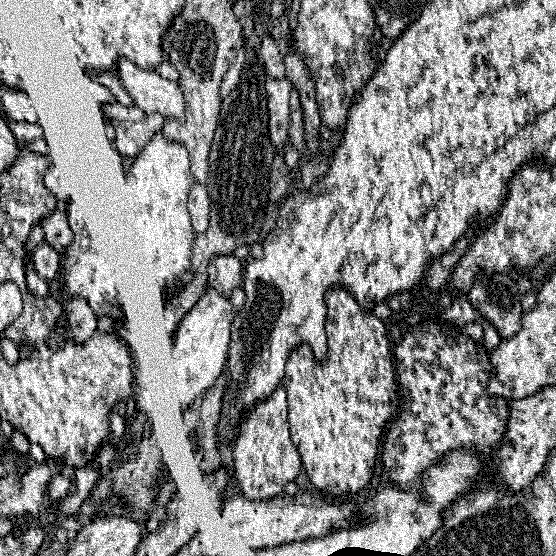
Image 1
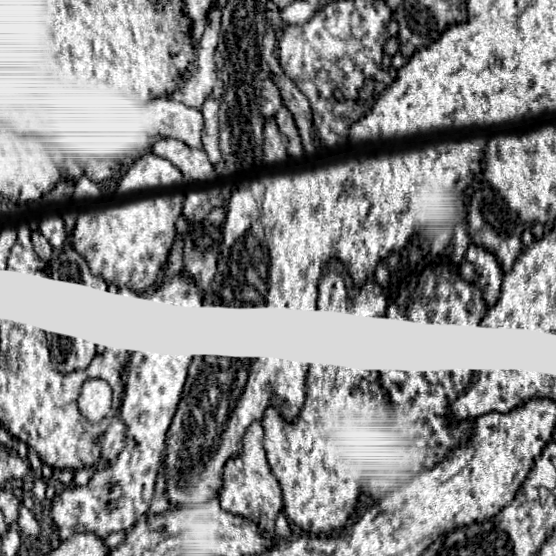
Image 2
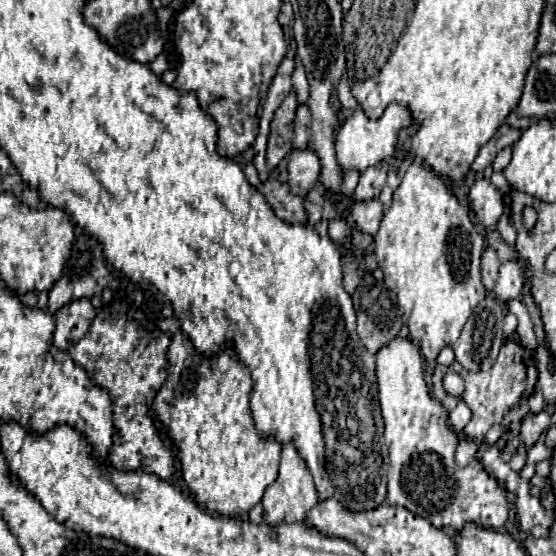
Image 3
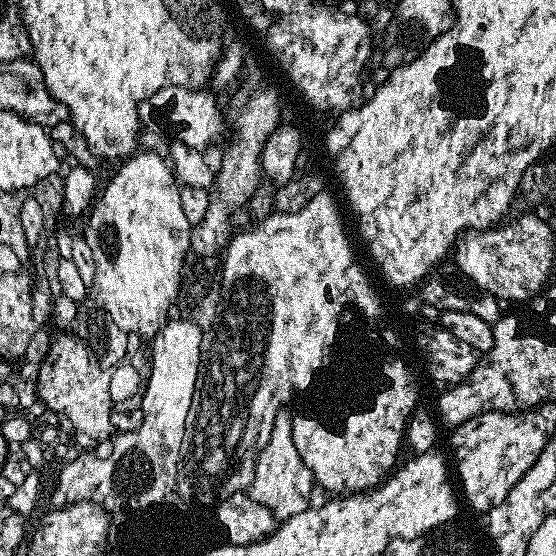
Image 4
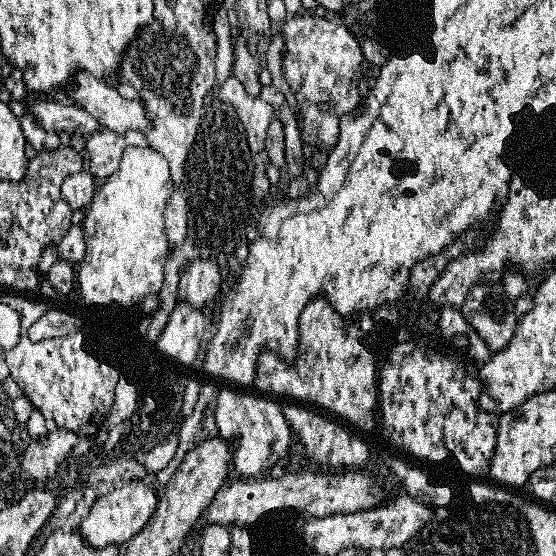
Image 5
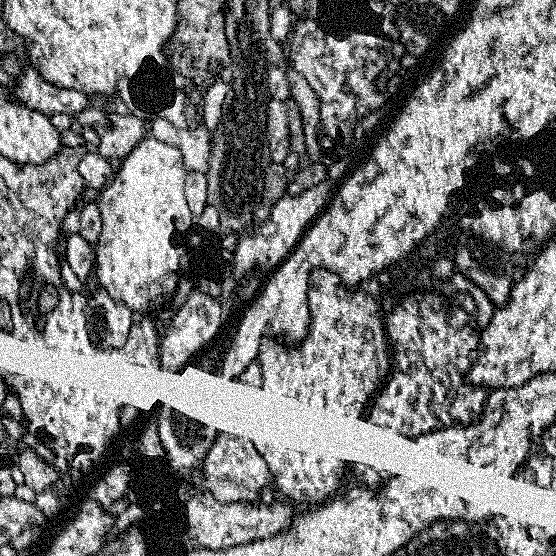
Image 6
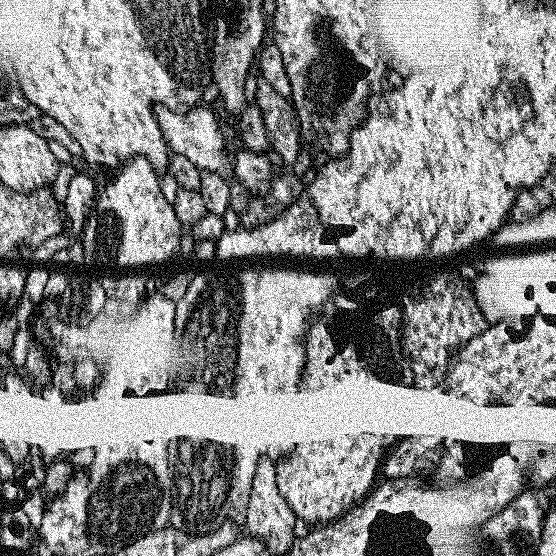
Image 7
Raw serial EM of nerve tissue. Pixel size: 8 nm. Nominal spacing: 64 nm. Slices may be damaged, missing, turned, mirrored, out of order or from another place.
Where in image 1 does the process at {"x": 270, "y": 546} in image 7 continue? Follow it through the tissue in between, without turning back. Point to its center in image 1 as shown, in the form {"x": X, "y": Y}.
{"x": 265, "y": 462}

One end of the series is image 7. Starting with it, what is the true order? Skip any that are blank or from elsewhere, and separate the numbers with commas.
7, 3, 4, 2, 6, 1, 5

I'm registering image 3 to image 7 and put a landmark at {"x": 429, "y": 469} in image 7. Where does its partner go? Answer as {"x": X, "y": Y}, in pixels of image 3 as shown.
{"x": 128, "y": 475}

